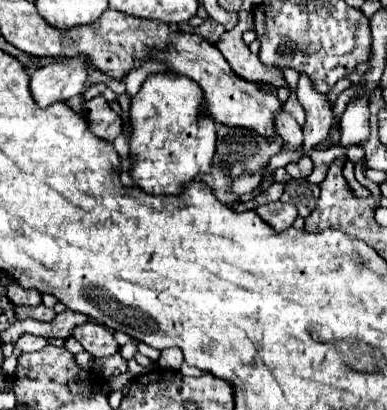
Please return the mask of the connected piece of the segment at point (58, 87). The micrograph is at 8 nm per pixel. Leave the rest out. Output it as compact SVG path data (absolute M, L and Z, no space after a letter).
M82 56L76 60L58 60L32 72L30 92L40 108L48 108L80 94L86 86L86 80L88 64Z

